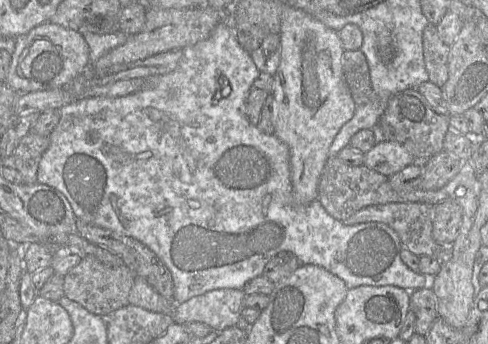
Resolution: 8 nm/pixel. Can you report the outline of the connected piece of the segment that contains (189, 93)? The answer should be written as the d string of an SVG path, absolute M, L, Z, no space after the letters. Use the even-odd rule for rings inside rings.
M221 21L208 38L183 48L183 56L175 70L164 75L147 78L149 82L144 89L123 97L85 98L62 107L60 120L49 135L49 147L39 162L37 183L51 186L60 191L68 200L78 220L134 238L153 251L171 274L173 301L176 304L216 289L242 289L248 281L261 276L269 260L282 251L293 253L301 264L313 264L326 269L342 279L348 289L361 285L377 287L391 285L413 291L429 286L430 278L420 272L412 271L401 260L400 238L387 224L366 222L346 225L328 214L318 199L307 205L295 204L288 146L275 134L269 135L261 132L245 117L245 100L260 73L251 55L239 44L233 29ZM221 78L228 81L228 87L221 87Z

